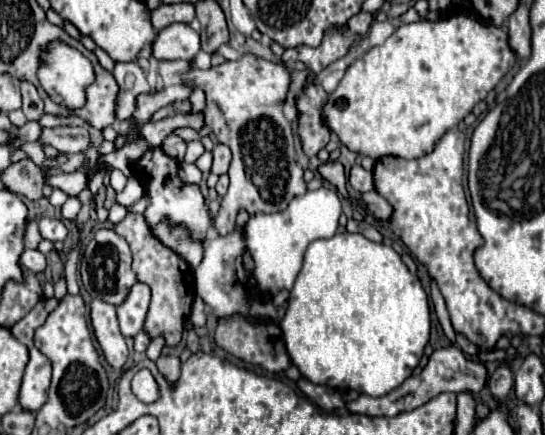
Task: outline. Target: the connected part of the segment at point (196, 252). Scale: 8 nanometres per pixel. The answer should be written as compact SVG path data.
M160 221L158 225L152 227L154 235L170 247L174 253L178 253L190 267L198 267L202 261L202 241L194 241L190 237L190 231L184 225L174 225L170 221Z

